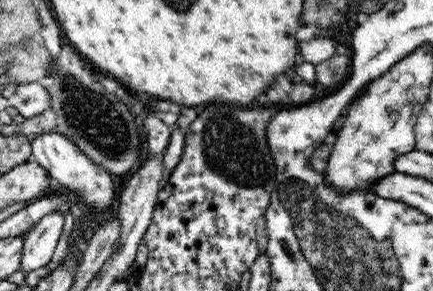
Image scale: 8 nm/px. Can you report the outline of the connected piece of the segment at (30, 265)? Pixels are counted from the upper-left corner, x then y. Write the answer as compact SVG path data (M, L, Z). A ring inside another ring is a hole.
M50 212L43 215L22 243L23 255L20 269L28 273L50 263L62 233L62 225L64 225L62 212Z

